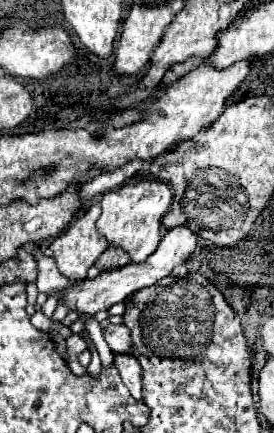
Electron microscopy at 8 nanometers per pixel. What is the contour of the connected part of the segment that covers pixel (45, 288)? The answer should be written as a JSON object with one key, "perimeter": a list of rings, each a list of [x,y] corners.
{"perimeter":[[[38,246],[30,248],[32,254],[36,256],[38,262],[38,292],[50,292],[50,290],[62,290],[62,286],[72,286],[74,282],[66,282],[66,278],[62,278],[62,274],[58,274],[58,268],[54,266],[54,258],[46,258]]]}

